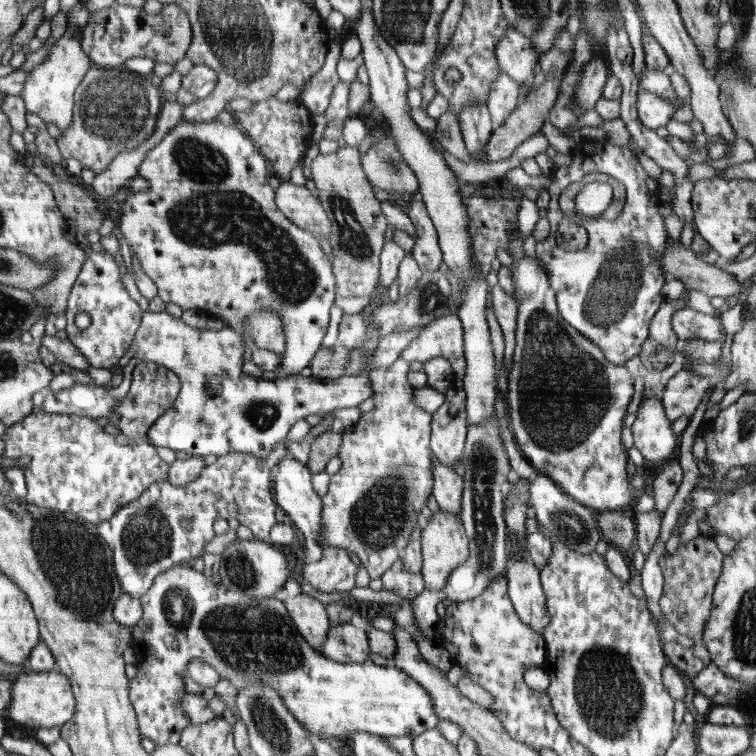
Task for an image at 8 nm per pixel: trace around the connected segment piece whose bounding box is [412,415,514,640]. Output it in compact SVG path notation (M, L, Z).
M496 415L489 418L485 424L475 424L467 428L465 447L460 462L465 466L460 514L470 540L470 557L448 578L445 588L442 590L425 588L412 599L414 616L418 622L417 627L429 640L438 638L435 626L438 602L445 598L449 598L454 603L470 601L480 596L492 583L492 579L502 575L504 569L507 568L507 534L503 517L506 491L504 484L511 480L514 472L510 467L500 433L498 433Z

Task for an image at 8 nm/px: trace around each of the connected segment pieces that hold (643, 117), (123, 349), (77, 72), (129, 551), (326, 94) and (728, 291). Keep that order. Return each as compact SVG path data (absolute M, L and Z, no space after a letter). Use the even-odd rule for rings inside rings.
M643 89L637 93L637 109L642 124L653 131L668 124L675 112L668 99Z
M100 251L93 252L83 262L78 282L71 288L66 310L67 338L88 359L91 367L112 368L130 350L141 325L142 310L126 290L120 290L120 284L122 280L118 266L114 264L114 256ZM80 312L86 312L91 318L87 328L80 329L74 323Z
M76 25L67 27L61 38L56 42L54 39L49 42L49 54L39 66L29 72L20 94L28 112L42 118L44 124L56 124L62 131L69 128L73 122L75 92L90 70L90 60L80 48L80 30L83 28Z
M275 448L265 459L261 459L254 453L248 454L247 452L234 452L227 454L226 456L218 457L216 462L213 464L205 465L195 481L185 484L185 489L183 489L182 485L173 485L170 479L162 479L153 482L148 487L148 490L142 494L142 498L140 498L140 500L136 500L136 502L128 502L123 509L116 512L115 517L110 518L110 520L106 522L100 522L100 524L97 525L99 527L99 536L100 538L104 538L104 542L106 542L112 550L115 550L114 562L116 566L116 574L118 574L120 582L123 583L124 592L131 595L132 598L139 599L143 596L143 594L147 593L147 590L154 584L156 577L158 577L161 573L166 573L166 571L171 570L172 567L183 564L192 564L194 560L204 554L203 550L206 548L206 544L215 538L215 522L220 518L224 518L235 525L244 525L248 527L248 529L252 531L253 539L267 542L271 536L271 531L276 525L276 518L274 518L274 512L276 512L276 502L274 502L274 498L272 498L272 486L270 486L270 484L272 484L270 472L272 472L274 468L277 468L278 458L280 458L280 454L276 456L276 450L280 450L280 448Z
M337 32L337 38L332 40L322 68L308 80L308 85L302 87L299 98L312 114L322 114L329 107L334 87L338 86L339 76L336 69L341 58L340 33Z
M673 239L668 240L661 267L669 276L682 280L686 290L700 291L715 303L740 293L741 282L736 275L702 261L691 248Z

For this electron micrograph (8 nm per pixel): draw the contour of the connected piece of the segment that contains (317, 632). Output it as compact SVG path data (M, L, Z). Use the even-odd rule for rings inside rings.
M294 578L284 584L282 600L299 634L312 649L322 653L322 645L331 626L322 602L303 593Z

